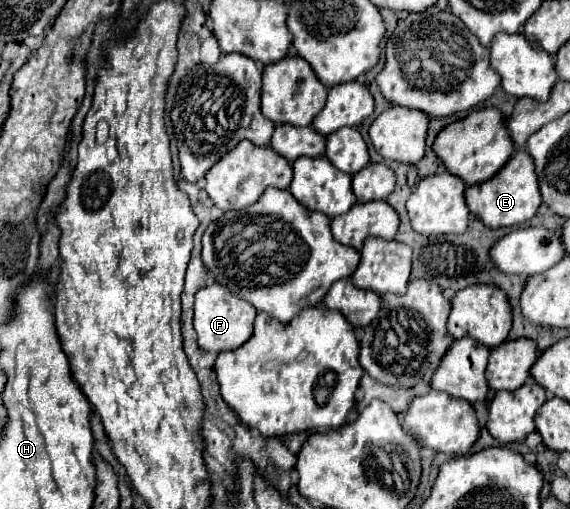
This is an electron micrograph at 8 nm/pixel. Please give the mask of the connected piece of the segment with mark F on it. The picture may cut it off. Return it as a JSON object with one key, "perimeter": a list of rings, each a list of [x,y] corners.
{"perimeter":[[[218,282],[200,288],[196,292],[196,302],[194,302],[194,330],[198,334],[198,346],[214,354],[240,348],[252,336],[252,324],[256,314],[258,312],[256,308],[252,308],[252,304],[238,298]]]}

